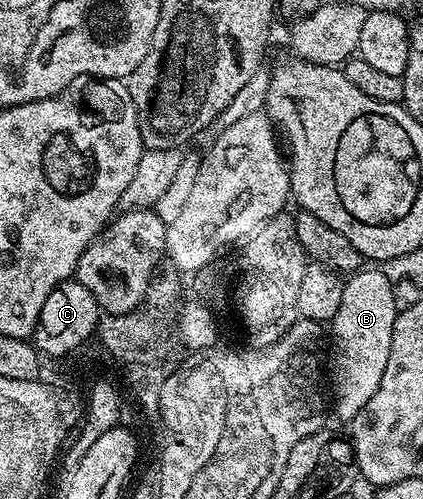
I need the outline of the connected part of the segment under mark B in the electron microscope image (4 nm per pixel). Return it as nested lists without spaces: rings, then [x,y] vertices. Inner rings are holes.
[[[366,266],[345,277],[340,310],[336,310],[332,321],[334,357],[330,360],[328,380],[330,376],[334,383],[334,412],[343,422],[354,420],[364,410],[368,398],[376,394],[376,386],[384,378],[384,366],[388,366],[392,326],[400,311],[394,301],[394,284],[385,271],[377,272],[374,268],[377,267]]]

